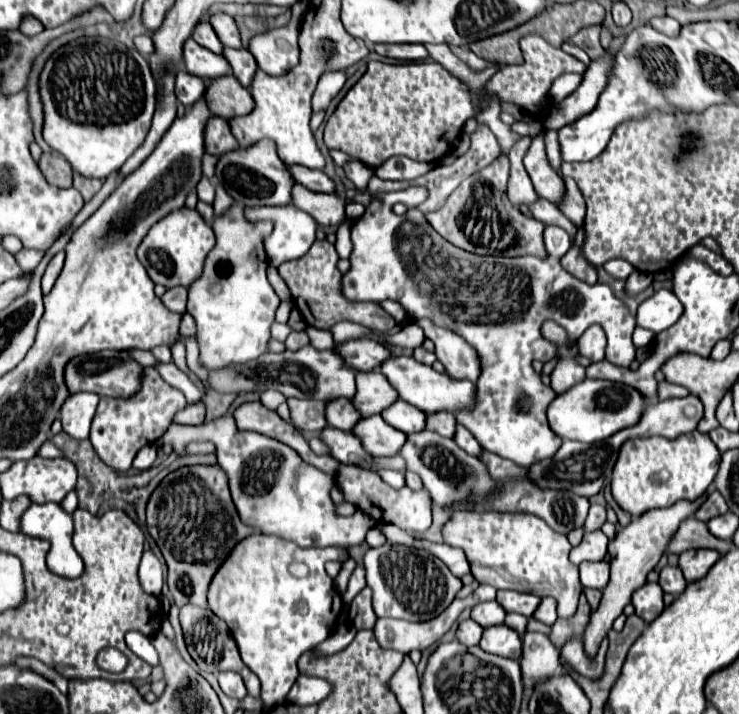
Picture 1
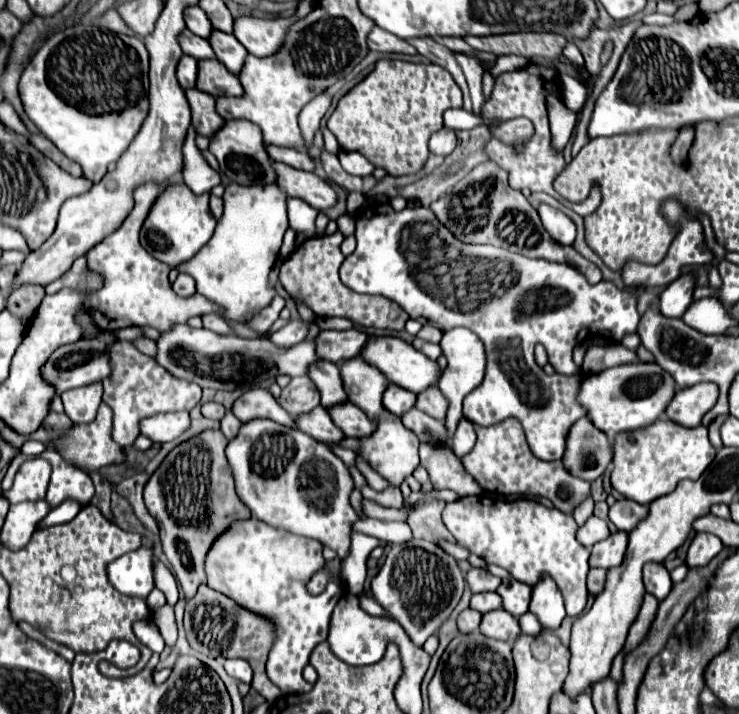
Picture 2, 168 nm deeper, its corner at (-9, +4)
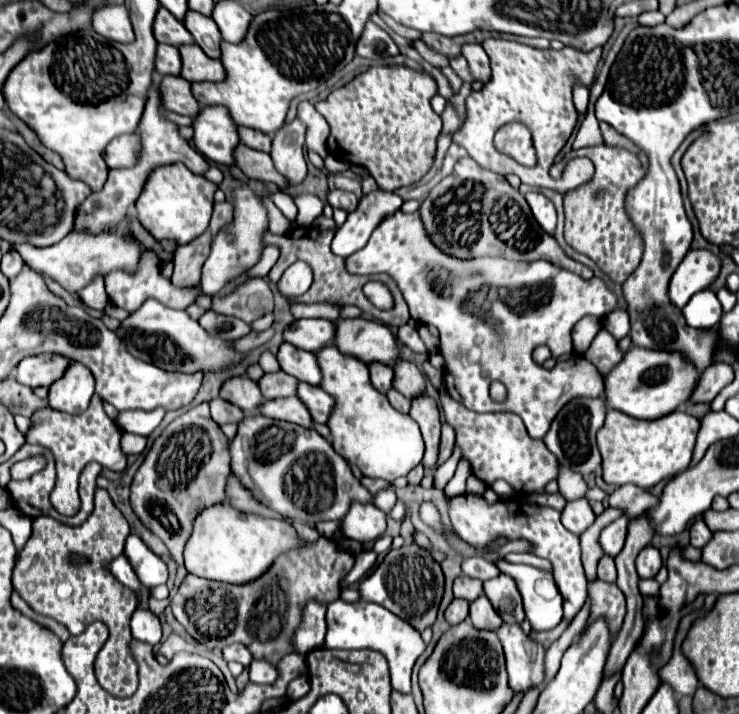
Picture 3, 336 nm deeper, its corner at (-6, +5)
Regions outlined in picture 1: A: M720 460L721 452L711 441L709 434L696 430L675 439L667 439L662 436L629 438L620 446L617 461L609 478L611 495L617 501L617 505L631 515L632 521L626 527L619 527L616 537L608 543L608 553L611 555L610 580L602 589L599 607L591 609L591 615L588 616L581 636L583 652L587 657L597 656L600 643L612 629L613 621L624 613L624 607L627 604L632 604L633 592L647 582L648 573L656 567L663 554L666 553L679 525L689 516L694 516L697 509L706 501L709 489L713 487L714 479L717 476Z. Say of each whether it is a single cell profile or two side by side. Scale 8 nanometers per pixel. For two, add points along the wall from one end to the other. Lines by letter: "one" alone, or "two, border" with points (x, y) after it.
A: two, border (707, 492), (705, 491), (692, 500), (680, 499), (665, 507), (650, 508), (632, 518)

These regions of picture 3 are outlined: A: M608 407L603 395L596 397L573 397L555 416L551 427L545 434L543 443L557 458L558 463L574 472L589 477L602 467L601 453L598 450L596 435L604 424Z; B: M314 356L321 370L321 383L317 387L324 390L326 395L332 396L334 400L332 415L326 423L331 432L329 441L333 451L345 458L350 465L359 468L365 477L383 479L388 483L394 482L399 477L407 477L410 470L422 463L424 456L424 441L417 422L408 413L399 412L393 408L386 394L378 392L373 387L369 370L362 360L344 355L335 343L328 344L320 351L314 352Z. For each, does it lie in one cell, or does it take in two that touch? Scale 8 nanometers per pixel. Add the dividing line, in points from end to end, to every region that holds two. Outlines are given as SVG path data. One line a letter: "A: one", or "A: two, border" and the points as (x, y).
A: one
B: one

